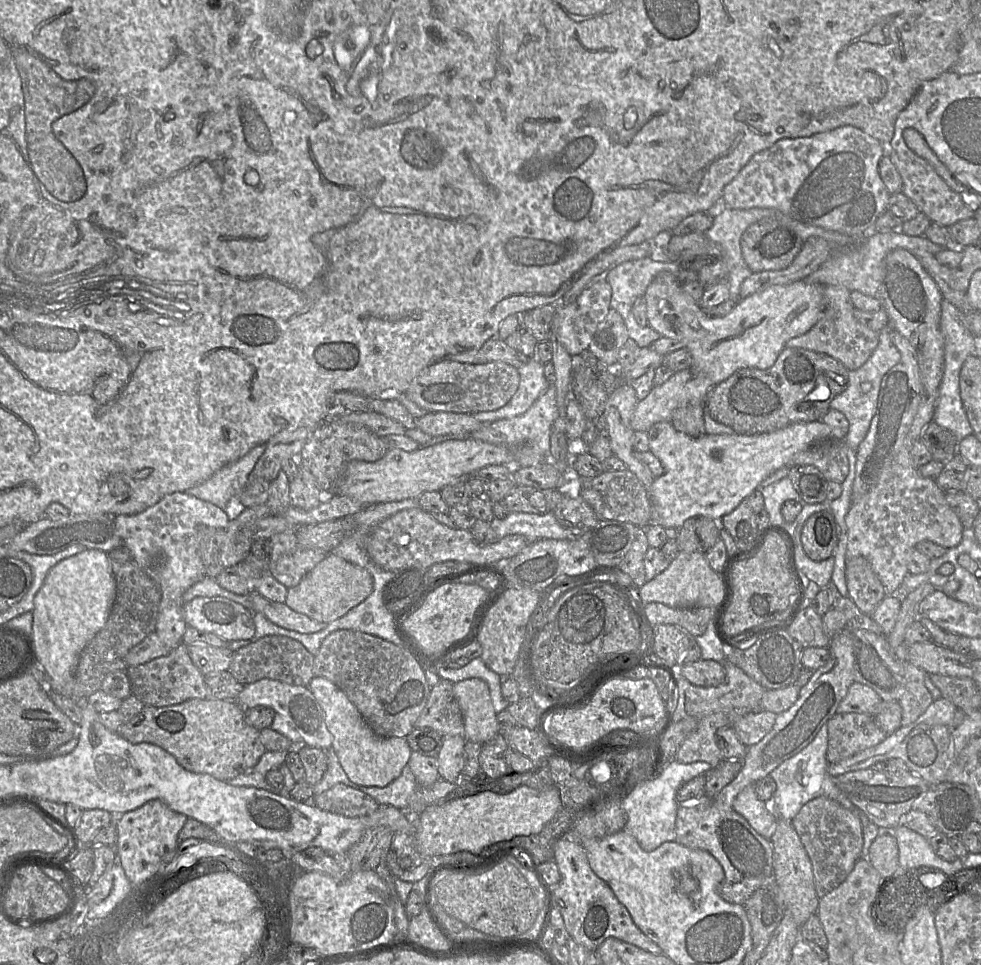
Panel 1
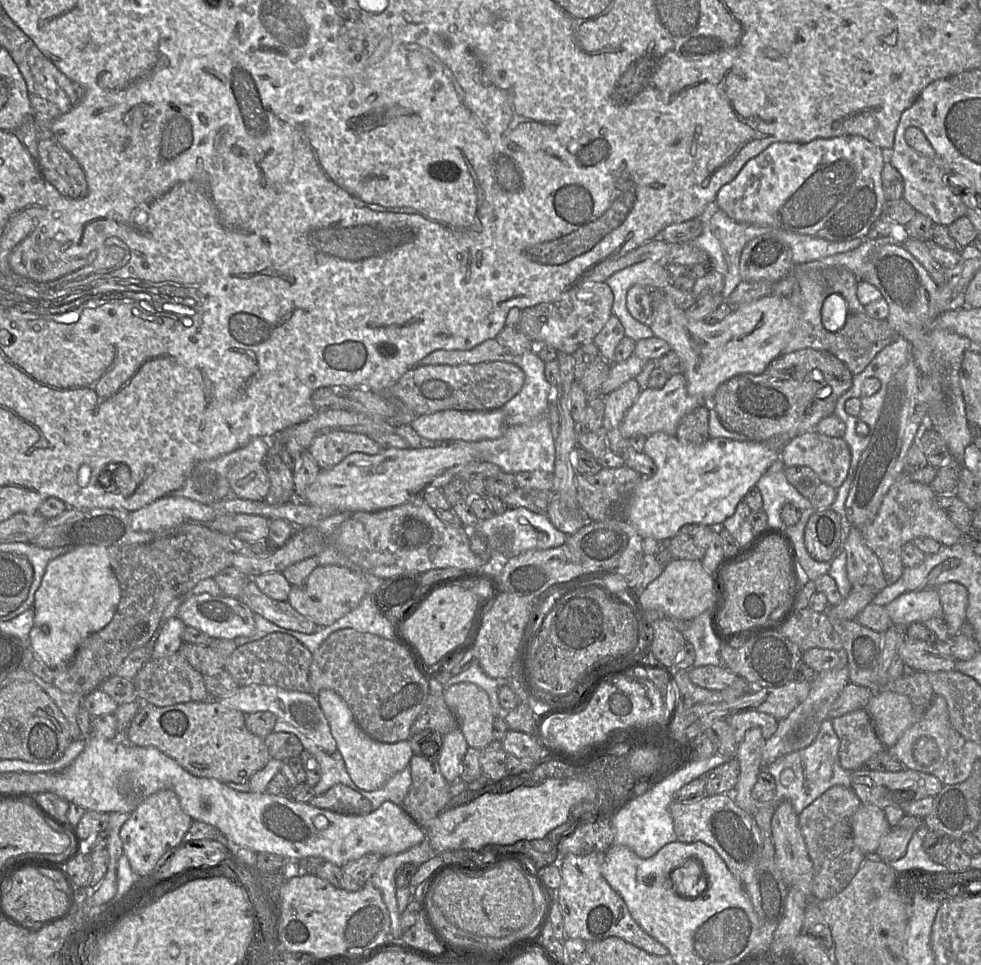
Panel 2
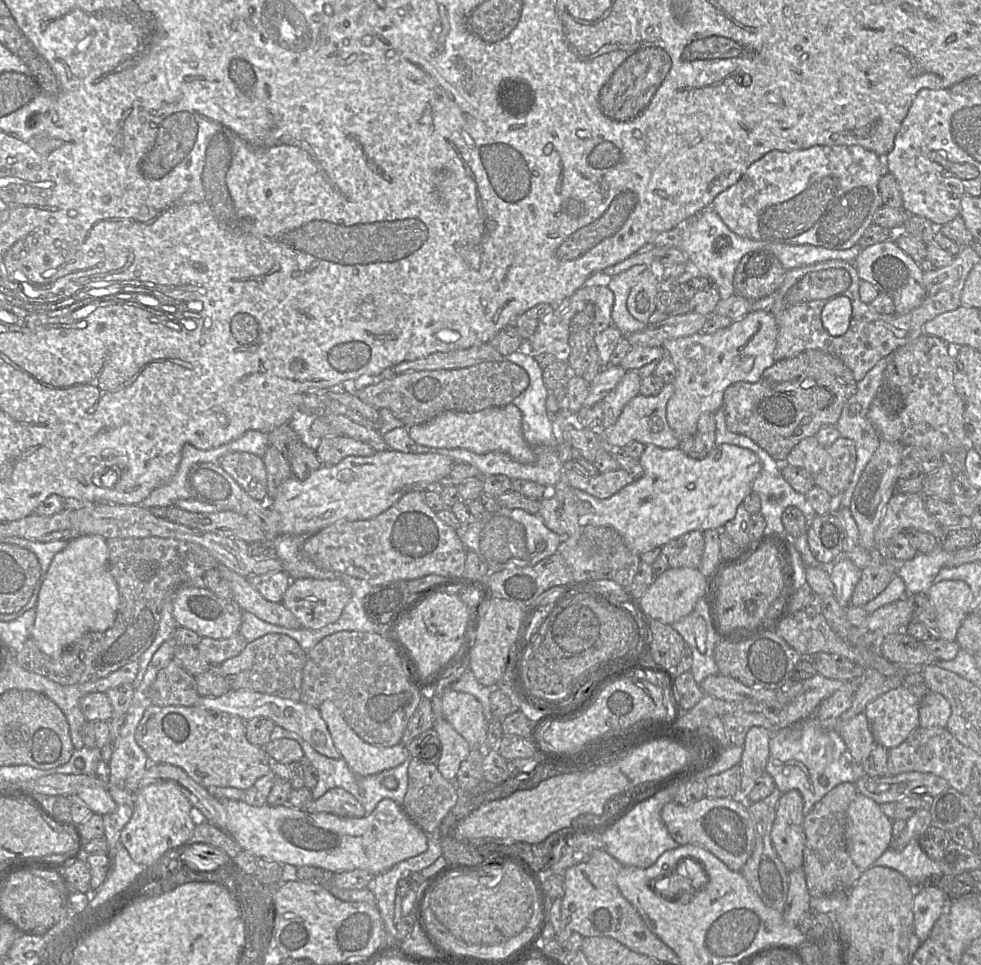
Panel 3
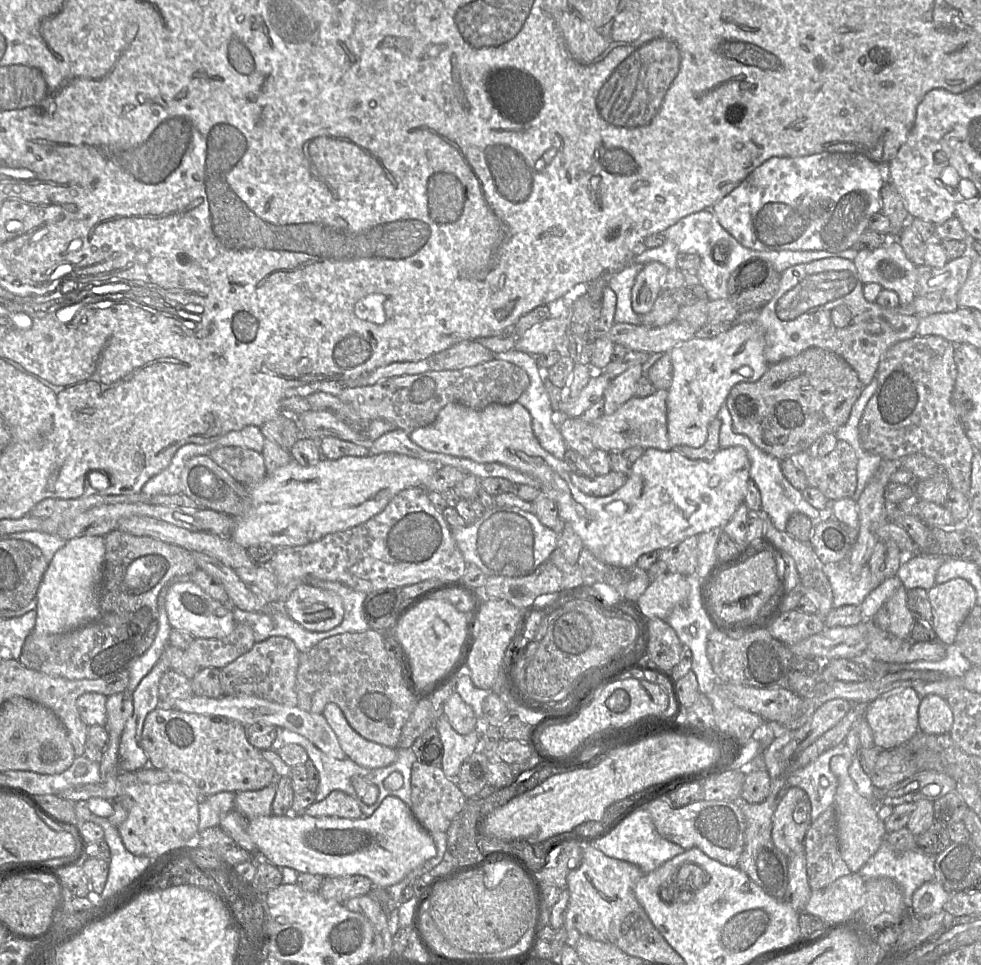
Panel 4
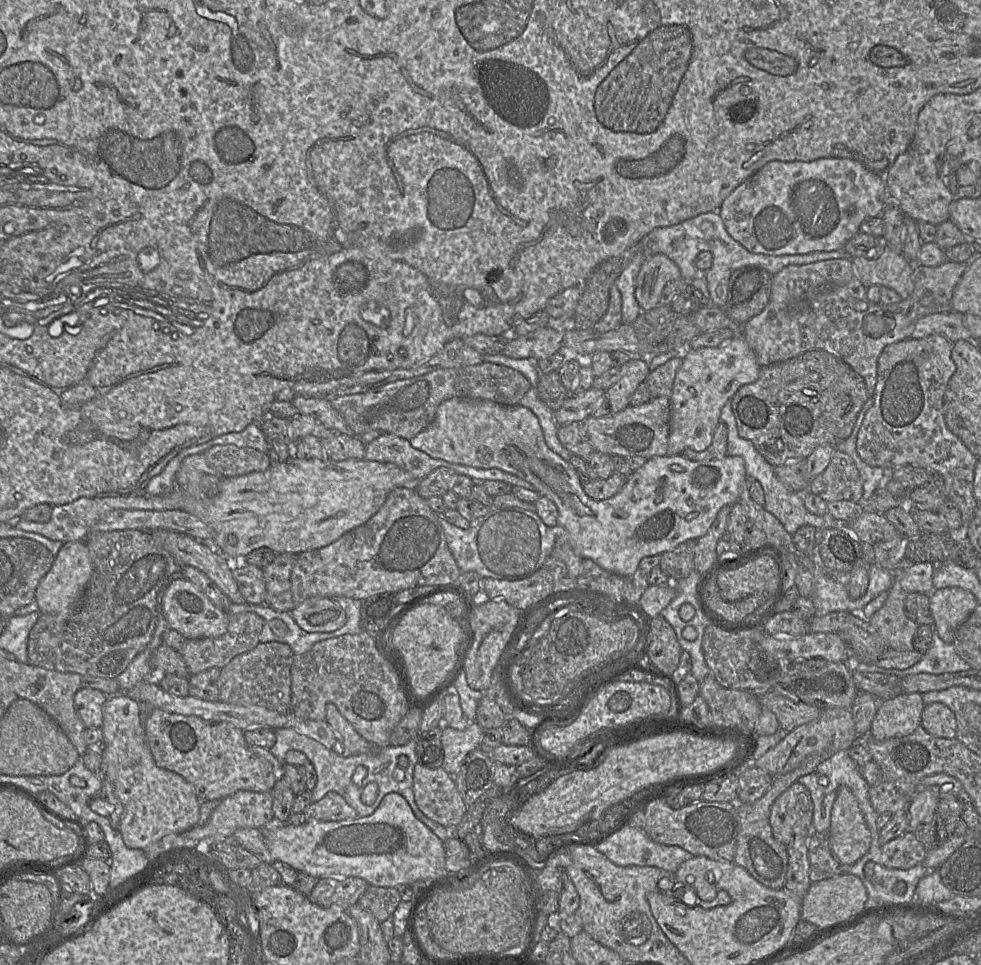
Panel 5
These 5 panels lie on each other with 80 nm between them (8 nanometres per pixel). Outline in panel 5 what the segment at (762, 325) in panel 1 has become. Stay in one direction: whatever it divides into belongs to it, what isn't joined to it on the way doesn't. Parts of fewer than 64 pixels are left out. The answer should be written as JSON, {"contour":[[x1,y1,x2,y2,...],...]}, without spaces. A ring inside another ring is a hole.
{"contour":[[734,336,718,347,684,349,670,400,670,421,667,455,680,455,685,449,701,452,712,442,713,432,721,421,720,415,728,399,737,390,754,383,760,373,754,352,743,336]]}

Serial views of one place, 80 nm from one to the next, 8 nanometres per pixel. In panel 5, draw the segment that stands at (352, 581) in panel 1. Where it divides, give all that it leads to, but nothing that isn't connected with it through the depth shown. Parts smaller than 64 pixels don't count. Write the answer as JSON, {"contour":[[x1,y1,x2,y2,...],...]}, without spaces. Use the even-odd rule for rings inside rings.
{"contour":[[310,597,290,612,292,618,304,631,333,632,347,621,343,608,328,597]]}

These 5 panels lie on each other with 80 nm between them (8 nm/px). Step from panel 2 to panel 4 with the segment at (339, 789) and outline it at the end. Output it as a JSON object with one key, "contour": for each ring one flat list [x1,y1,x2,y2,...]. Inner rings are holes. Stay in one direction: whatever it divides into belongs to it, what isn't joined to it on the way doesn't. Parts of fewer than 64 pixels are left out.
{"contour":[[339,790,330,792,322,801,314,802,305,809,304,814,312,817,339,817,349,819,362,817,362,812,357,801]]}

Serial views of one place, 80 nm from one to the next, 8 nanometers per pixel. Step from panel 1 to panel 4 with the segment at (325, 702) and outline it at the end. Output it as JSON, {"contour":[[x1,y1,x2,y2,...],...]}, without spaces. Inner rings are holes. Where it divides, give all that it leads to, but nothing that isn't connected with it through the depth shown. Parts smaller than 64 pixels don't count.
{"contour":[[332,702,326,704,323,715,336,734,346,756,359,766,382,768,396,760,397,748,390,748,363,738,350,726,337,704]]}

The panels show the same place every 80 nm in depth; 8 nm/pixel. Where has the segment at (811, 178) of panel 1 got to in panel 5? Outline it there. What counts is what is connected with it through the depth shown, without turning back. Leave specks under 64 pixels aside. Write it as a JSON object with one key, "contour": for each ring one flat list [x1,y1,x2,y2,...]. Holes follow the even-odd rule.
{"contour":[[820,158,810,162,770,161,742,182,721,204,718,214,728,234,752,253,782,256,837,251,859,232,861,223,881,216,888,203,886,182,860,162]]}

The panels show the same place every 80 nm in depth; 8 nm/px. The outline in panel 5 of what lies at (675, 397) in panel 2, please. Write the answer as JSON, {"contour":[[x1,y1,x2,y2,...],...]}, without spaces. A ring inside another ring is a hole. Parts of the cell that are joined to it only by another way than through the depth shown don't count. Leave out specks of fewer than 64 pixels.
{"contour":[[665,396,652,398,638,406,629,405,620,412,605,417,589,416,583,420,587,437,595,451,610,456,642,456,645,459,667,455,669,421,670,400]]}

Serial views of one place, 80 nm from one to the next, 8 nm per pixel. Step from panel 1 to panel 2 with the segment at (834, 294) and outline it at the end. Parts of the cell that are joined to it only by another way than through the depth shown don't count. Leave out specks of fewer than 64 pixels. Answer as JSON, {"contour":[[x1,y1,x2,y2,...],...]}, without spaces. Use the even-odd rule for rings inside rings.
{"contour":[[827,267,812,270,805,276,798,276,789,295,790,301,800,310,800,316,792,338,783,348,782,354,789,354,805,348,826,351,842,361,852,375,860,374,886,346,901,337,887,320,874,319,866,313,857,298,859,280,845,267],[831,294,841,295,847,304,845,325,837,332,826,330,822,324,821,310,825,299]]}

